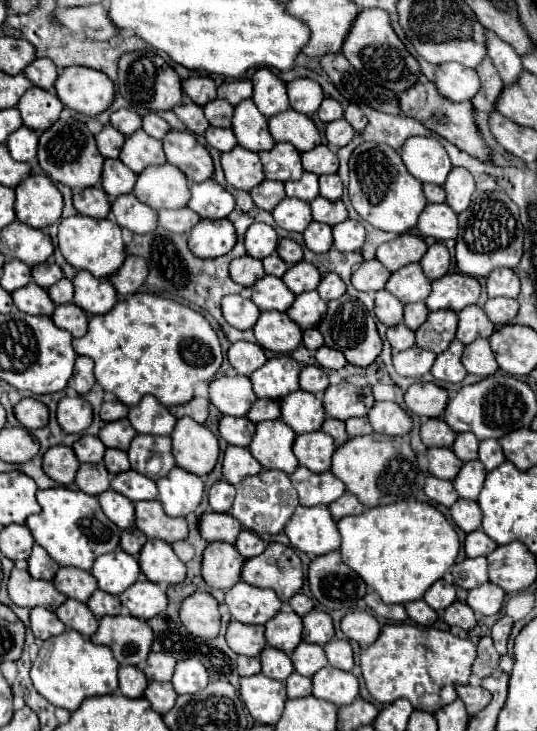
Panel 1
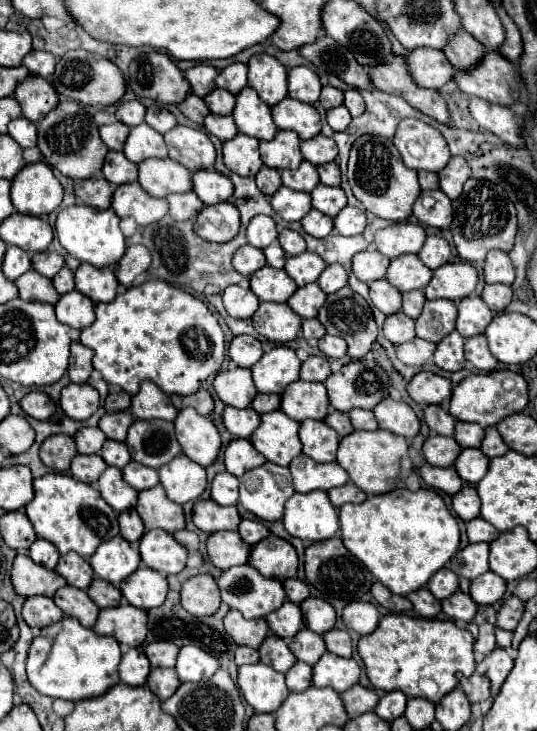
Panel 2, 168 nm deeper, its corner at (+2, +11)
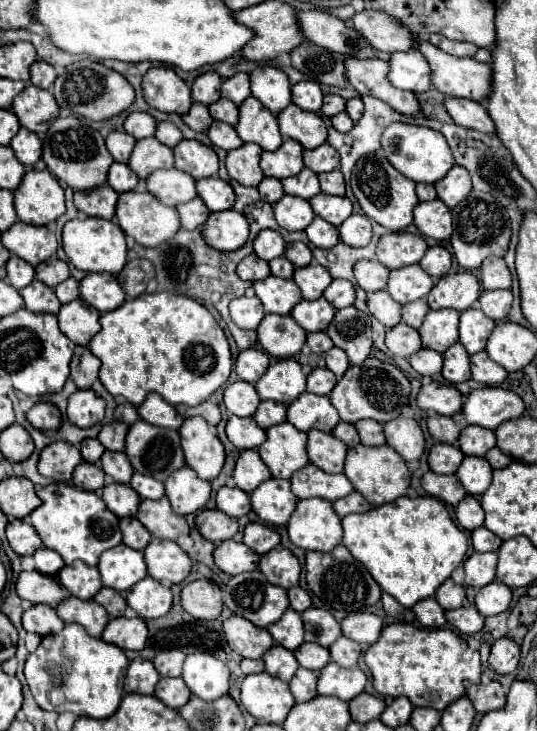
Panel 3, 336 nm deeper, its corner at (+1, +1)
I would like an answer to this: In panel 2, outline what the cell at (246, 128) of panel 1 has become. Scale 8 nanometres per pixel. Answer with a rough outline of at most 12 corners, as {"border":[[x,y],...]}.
{"border":[[252,87],[236,95],[238,131],[270,141],[278,131],[270,107]]}

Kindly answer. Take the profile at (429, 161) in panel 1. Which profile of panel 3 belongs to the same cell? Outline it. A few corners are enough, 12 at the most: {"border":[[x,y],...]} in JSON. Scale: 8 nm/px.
{"border":[[391,123],[389,163],[415,183],[443,179],[455,163],[431,127]]}

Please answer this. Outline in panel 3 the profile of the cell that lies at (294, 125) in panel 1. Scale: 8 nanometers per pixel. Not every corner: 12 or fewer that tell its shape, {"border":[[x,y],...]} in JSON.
{"border":[[291,103],[277,115],[281,135],[315,149],[327,141],[319,113]]}

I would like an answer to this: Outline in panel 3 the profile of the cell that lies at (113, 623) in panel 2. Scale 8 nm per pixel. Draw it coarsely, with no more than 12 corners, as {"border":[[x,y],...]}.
{"border":[[111,619],[103,641],[141,651],[147,641],[143,619]]}

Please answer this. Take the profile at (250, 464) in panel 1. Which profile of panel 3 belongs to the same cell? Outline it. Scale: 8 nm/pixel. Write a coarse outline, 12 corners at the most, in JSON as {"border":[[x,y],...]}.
{"border":[[255,449],[239,453],[233,479],[251,493],[271,471]]}

